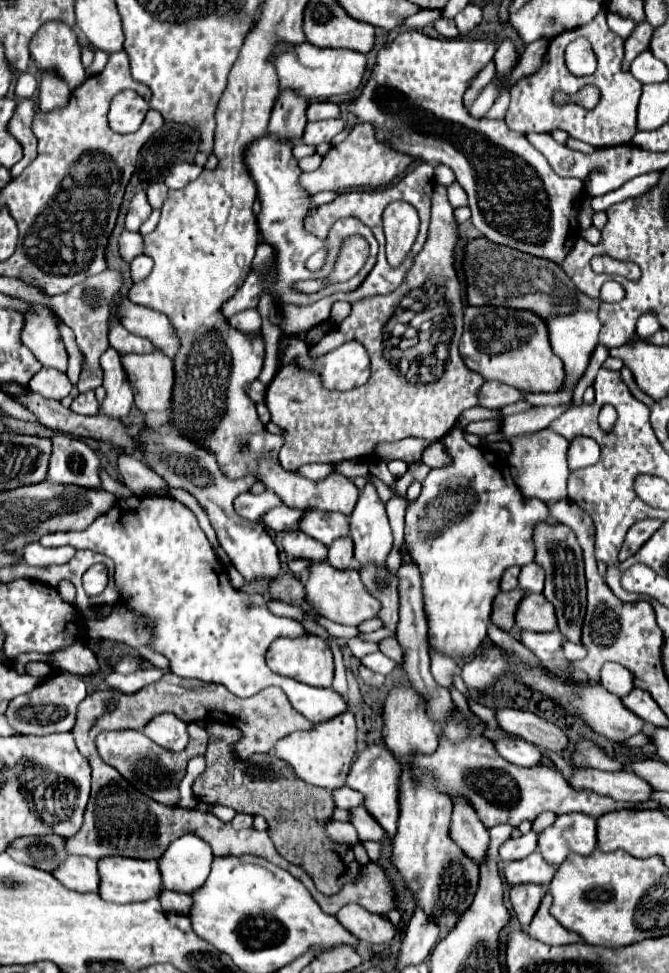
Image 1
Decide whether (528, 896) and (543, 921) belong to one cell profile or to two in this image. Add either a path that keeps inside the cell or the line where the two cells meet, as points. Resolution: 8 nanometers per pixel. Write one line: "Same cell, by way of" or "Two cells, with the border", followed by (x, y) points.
Two cells, with the border (527, 930), (540, 906), (542, 897), (548, 891)

